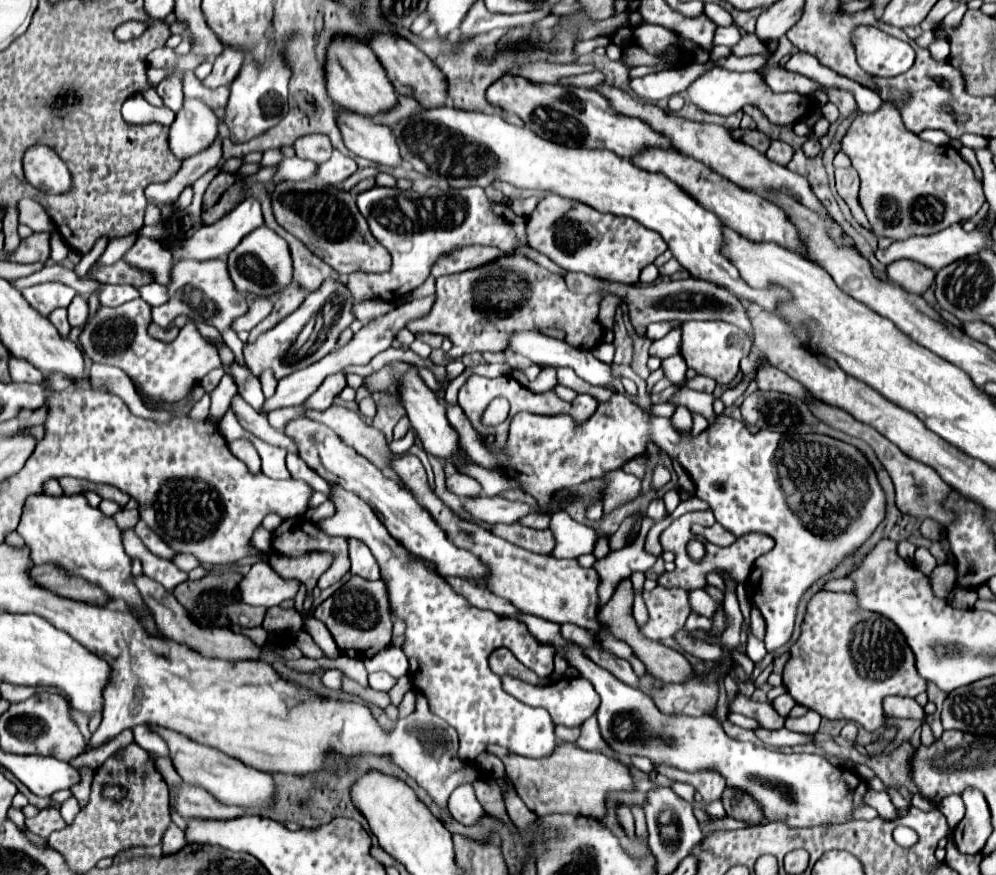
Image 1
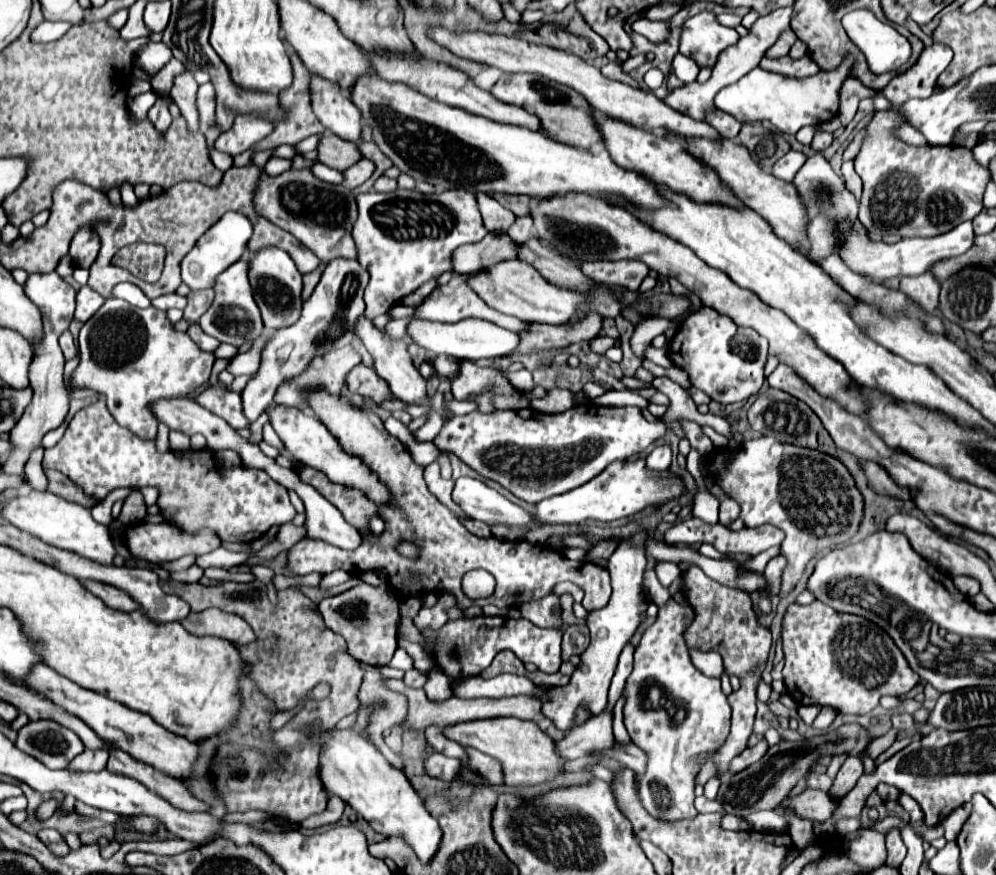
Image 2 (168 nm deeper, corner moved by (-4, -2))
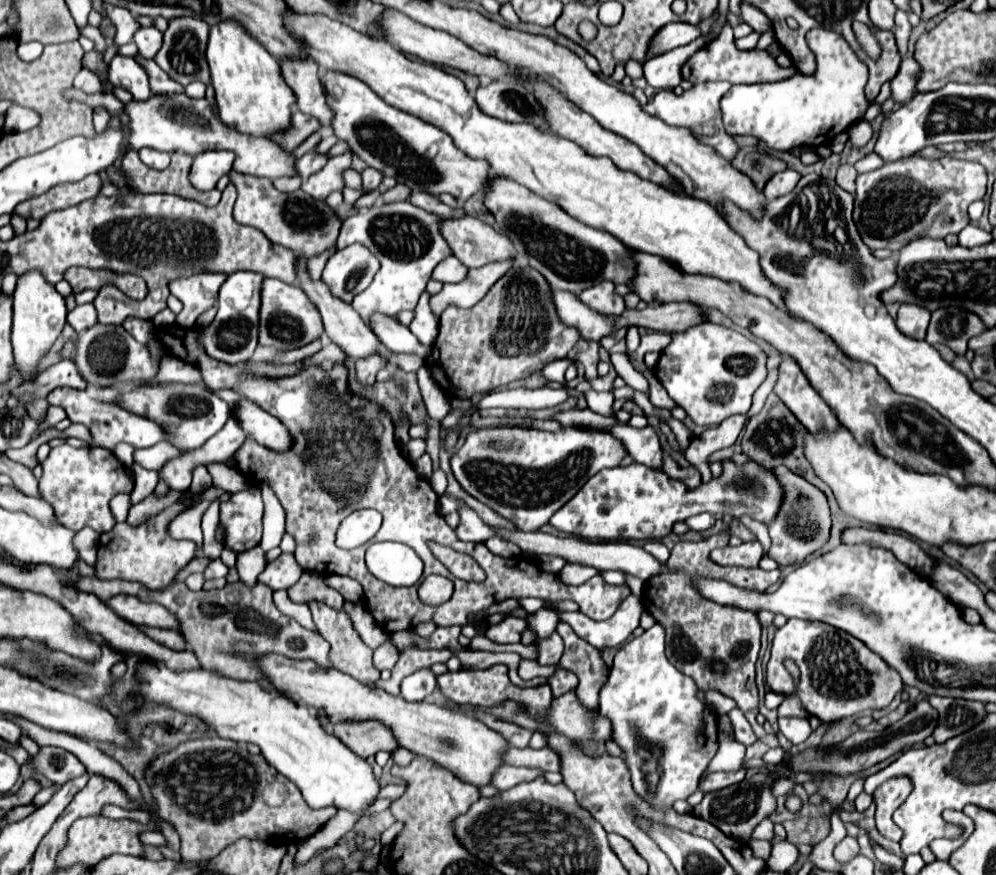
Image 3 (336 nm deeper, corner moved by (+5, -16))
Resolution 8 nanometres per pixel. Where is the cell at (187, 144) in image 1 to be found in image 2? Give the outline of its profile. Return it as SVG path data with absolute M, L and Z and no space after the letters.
M184 70L182 74L178 74L174 78L174 84L172 84L172 90L170 90L170 96L172 100L178 104L182 116L188 120L188 126L192 132L200 130L198 126L198 112L196 112L196 90L198 90L198 84L194 80L194 74L190 70Z

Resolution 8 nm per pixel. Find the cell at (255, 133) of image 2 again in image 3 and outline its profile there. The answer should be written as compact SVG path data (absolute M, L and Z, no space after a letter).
M201 152L195 156L191 166L191 184L199 190L213 190L217 180L223 174L231 172L231 166L235 162L233 152Z

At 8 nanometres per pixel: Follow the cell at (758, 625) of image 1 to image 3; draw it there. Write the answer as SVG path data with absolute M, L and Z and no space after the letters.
M718 732L719 754L713 758L713 762L707 766L701 778L705 778L709 772L724 770L726 772L738 770L745 759L746 747L731 738L727 732Z

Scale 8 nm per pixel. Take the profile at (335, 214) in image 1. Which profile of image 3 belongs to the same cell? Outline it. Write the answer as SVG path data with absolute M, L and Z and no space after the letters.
M229 172L229 178L239 192L235 210L233 210L233 218L239 224L261 230L273 244L285 246L305 260L319 256L327 250L335 250L343 220L327 206L325 200L311 198L303 190L297 190L291 194L279 192L271 184L269 178L245 176L245 174L237 174L237 172Z

